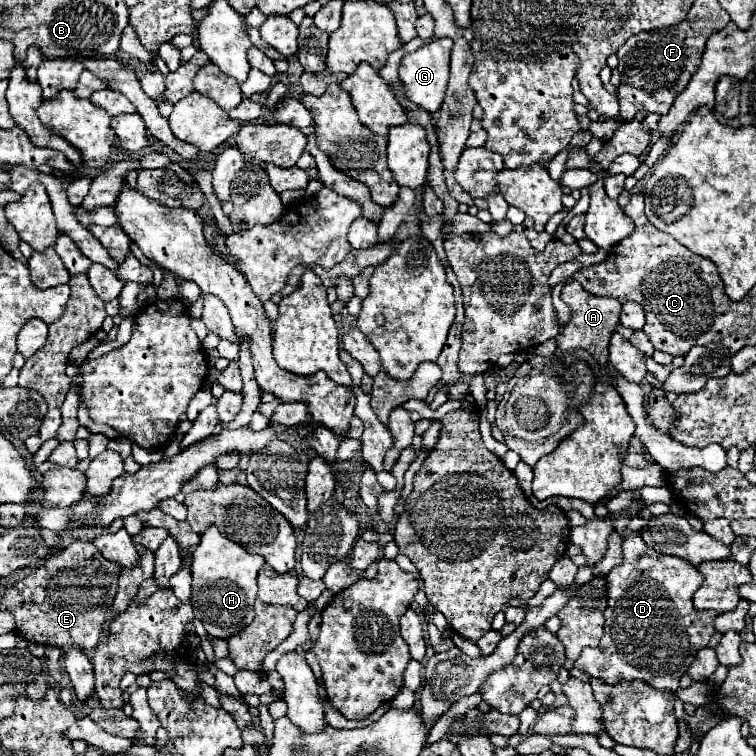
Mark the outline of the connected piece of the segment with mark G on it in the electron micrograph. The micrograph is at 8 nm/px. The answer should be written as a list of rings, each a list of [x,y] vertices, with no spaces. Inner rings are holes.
[[[434,39],[430,45],[420,47],[414,53],[408,53],[400,61],[398,77],[404,85],[406,97],[416,103],[418,107],[426,109],[428,113],[434,113],[440,109],[444,93],[446,93],[446,83],[448,83],[448,71],[450,71],[450,51],[452,51],[452,41],[450,39]]]

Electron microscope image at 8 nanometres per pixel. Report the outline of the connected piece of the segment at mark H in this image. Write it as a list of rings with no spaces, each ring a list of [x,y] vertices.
[[[208,527],[206,533],[200,537],[198,547],[192,551],[192,597],[190,605],[194,607],[194,615],[204,623],[204,629],[212,637],[228,639],[234,633],[242,631],[254,619],[254,599],[256,599],[256,575],[264,565],[264,557],[252,555],[240,545],[228,541],[216,527]]]

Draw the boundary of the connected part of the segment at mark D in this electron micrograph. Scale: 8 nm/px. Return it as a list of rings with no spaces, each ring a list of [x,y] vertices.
[[[630,533],[622,543],[622,563],[616,565],[606,575],[606,589],[608,589],[608,607],[604,611],[604,637],[596,649],[586,647],[582,655],[576,659],[578,669],[586,671],[588,675],[602,679],[604,683],[618,683],[618,681],[644,681],[660,691],[676,691],[680,677],[692,665],[696,653],[708,645],[710,637],[714,635],[714,611],[698,611],[692,605],[692,595],[702,585],[702,575],[690,563],[660,555],[650,549],[640,533]]]

